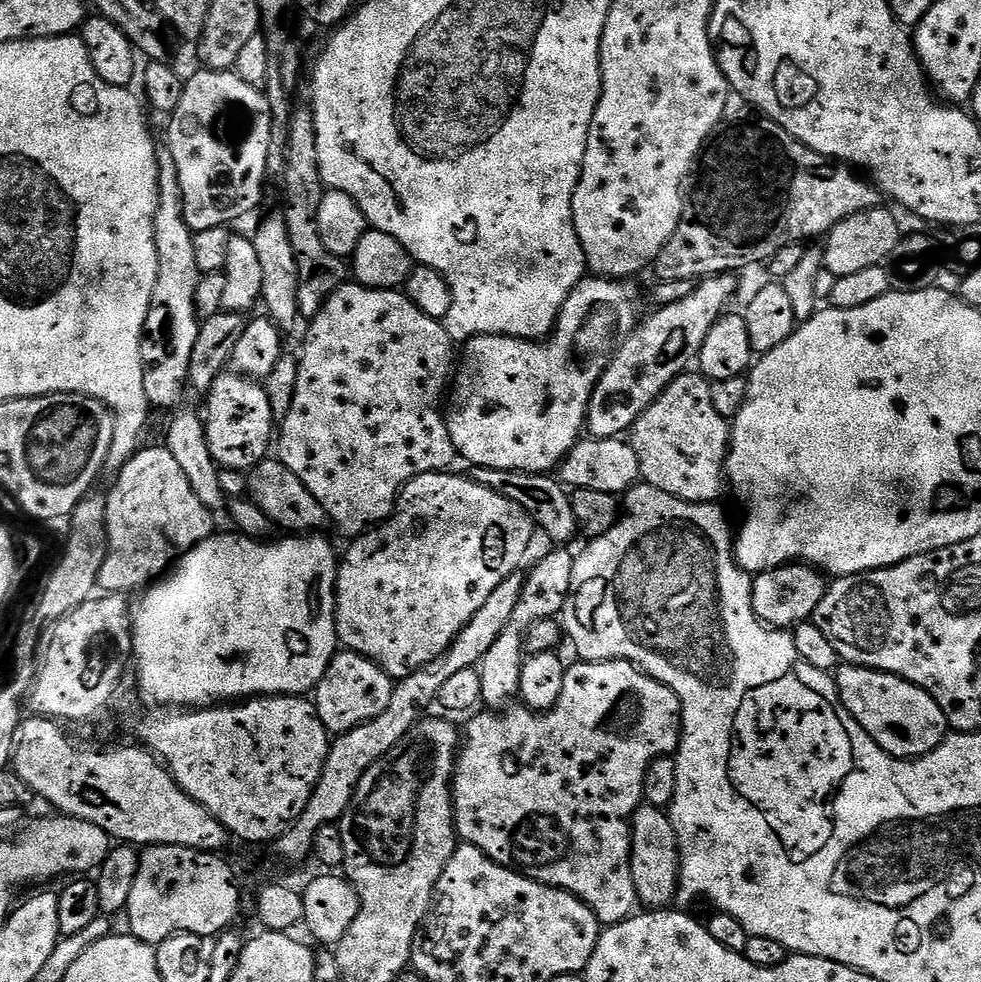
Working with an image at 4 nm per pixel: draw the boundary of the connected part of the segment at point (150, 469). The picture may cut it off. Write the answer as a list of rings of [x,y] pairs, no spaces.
[[[141,447],[115,480],[112,492],[107,493],[104,520],[108,557],[98,565],[96,573],[96,587],[104,594],[120,594],[128,590],[124,588],[143,589],[169,571],[176,548],[192,548],[214,532],[213,513],[198,502],[198,494],[190,490],[186,474],[182,474],[168,447]]]

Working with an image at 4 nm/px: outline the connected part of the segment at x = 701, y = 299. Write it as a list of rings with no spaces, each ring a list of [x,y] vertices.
[[[721,274],[709,276],[699,281],[698,287],[682,302],[665,304],[657,307],[653,316],[648,315],[640,322],[639,326],[632,332],[632,335],[625,340],[616,357],[607,370],[602,374],[602,378],[596,383],[596,389],[592,392],[592,397],[588,403],[588,419],[586,421],[586,432],[589,437],[598,440],[610,440],[620,438],[625,435],[635,424],[638,418],[648,407],[660,397],[670,386],[670,382],[676,376],[683,376],[689,371],[688,364],[697,359],[702,350],[702,342],[706,342],[706,334],[710,334],[710,326],[718,322],[718,318],[725,315],[728,303],[732,300],[732,295],[736,292],[737,277],[732,274]]]

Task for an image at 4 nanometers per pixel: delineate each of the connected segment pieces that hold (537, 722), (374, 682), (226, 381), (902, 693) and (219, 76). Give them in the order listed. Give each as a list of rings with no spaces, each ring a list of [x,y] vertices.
[[[585,660],[576,662],[576,665],[571,665],[566,674],[566,686],[562,686],[562,698],[558,698],[558,702],[550,709],[549,712],[533,712],[527,706],[509,706],[503,710],[480,710],[471,717],[472,721],[468,724],[468,729],[465,727],[462,732],[462,747],[456,758],[456,774],[452,778],[452,811],[456,818],[456,834],[457,837],[465,844],[473,844],[478,846],[478,850],[482,850],[491,860],[496,860],[500,864],[504,864],[507,868],[515,868],[518,872],[523,872],[524,875],[532,880],[537,880],[543,884],[549,884],[551,888],[561,888],[567,892],[575,894],[583,904],[589,904],[594,911],[596,917],[600,919],[601,925],[607,926],[617,924],[628,919],[637,911],[638,901],[636,899],[636,891],[634,890],[634,874],[632,873],[631,858],[632,858],[632,818],[636,815],[636,811],[640,805],[645,803],[646,797],[644,794],[644,783],[646,776],[650,770],[650,766],[659,756],[672,756],[680,747],[680,736],[682,733],[682,711],[680,702],[674,690],[670,690],[670,686],[666,686],[662,682],[658,682],[653,676],[643,672],[637,665],[632,664],[629,660]]]
[[[337,651],[322,682],[314,689],[314,703],[320,721],[329,733],[349,732],[382,714],[390,706],[394,687],[393,677],[380,664],[364,656],[361,652]]]
[[[225,370],[212,384],[206,393],[208,400],[208,416],[204,420],[204,429],[208,435],[208,449],[220,468],[233,468],[247,473],[255,464],[269,455],[268,443],[274,440],[274,421],[270,410],[270,398],[266,398],[266,390],[259,379],[241,376],[235,370]]]
[[[841,663],[834,673],[840,701],[864,727],[866,734],[878,742],[886,754],[899,760],[918,760],[930,754],[950,734],[948,716],[925,688],[919,688],[893,672],[879,672],[860,664]]]
[[[199,70],[187,77],[182,98],[170,113],[168,124],[168,152],[178,170],[182,186],[184,218],[193,232],[208,230],[210,226],[228,226],[231,220],[247,214],[260,204],[264,196],[264,180],[268,176],[267,155],[271,142],[272,115],[270,102],[263,91],[242,82],[235,71],[210,72]]]

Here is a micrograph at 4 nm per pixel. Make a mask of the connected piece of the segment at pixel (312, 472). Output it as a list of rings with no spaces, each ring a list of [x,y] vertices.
[[[355,282],[342,283],[307,326],[309,328],[308,337],[304,340],[304,353],[299,353],[298,356],[300,361],[298,390],[294,390],[294,402],[290,405],[290,414],[286,414],[286,418],[278,428],[278,444],[280,440],[278,459],[287,468],[294,470],[298,478],[302,478],[302,486],[306,486],[310,494],[314,494],[318,506],[322,506],[325,517],[331,523],[333,520],[342,531],[356,534],[387,520],[400,493],[404,490],[404,485],[409,484],[415,476],[427,472],[443,472],[451,469],[453,467],[451,464],[458,460],[456,447],[448,433],[448,422],[442,411],[442,401],[445,399],[446,389],[454,372],[454,356],[452,360],[454,341],[448,336],[441,321],[430,318],[430,314],[422,311],[403,291],[367,288]]]

